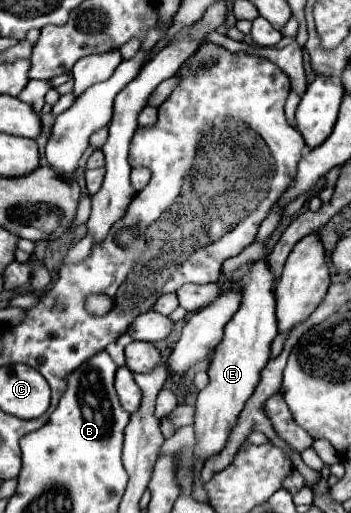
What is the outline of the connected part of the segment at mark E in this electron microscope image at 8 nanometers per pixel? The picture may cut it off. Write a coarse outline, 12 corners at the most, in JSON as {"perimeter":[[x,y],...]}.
{"perimeter":[[256,262],[198,392],[194,458],[226,448],[278,334]]}

